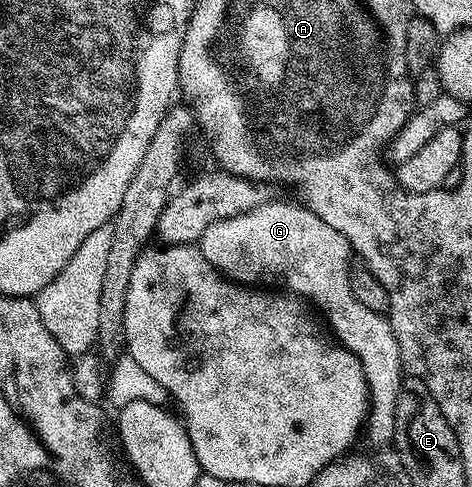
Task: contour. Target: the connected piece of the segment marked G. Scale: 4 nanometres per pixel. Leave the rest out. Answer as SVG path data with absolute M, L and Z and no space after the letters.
M271 199L244 215L232 215L228 219L220 219L220 223L212 223L212 227L204 231L200 248L204 259L208 259L208 263L212 263L212 267L223 277L246 287L254 287L262 283L258 281L286 281L285 288L291 294L305 299L315 310L318 308L326 316L331 329L329 332L333 334L338 344L352 351L356 359L360 359L360 367L368 383L370 412L364 426L365 436L370 436L371 446L389 446L393 442L396 427L396 399L404 380L400 347L396 347L396 335L392 335L389 320L383 314L368 311L368 307L364 307L364 303L360 303L360 299L352 295L350 282L352 250L346 242L346 237L340 235L340 231L335 231L333 227L328 227L328 223L320 219L320 215L316 215L305 205L301 203L285 205L282 201Z

